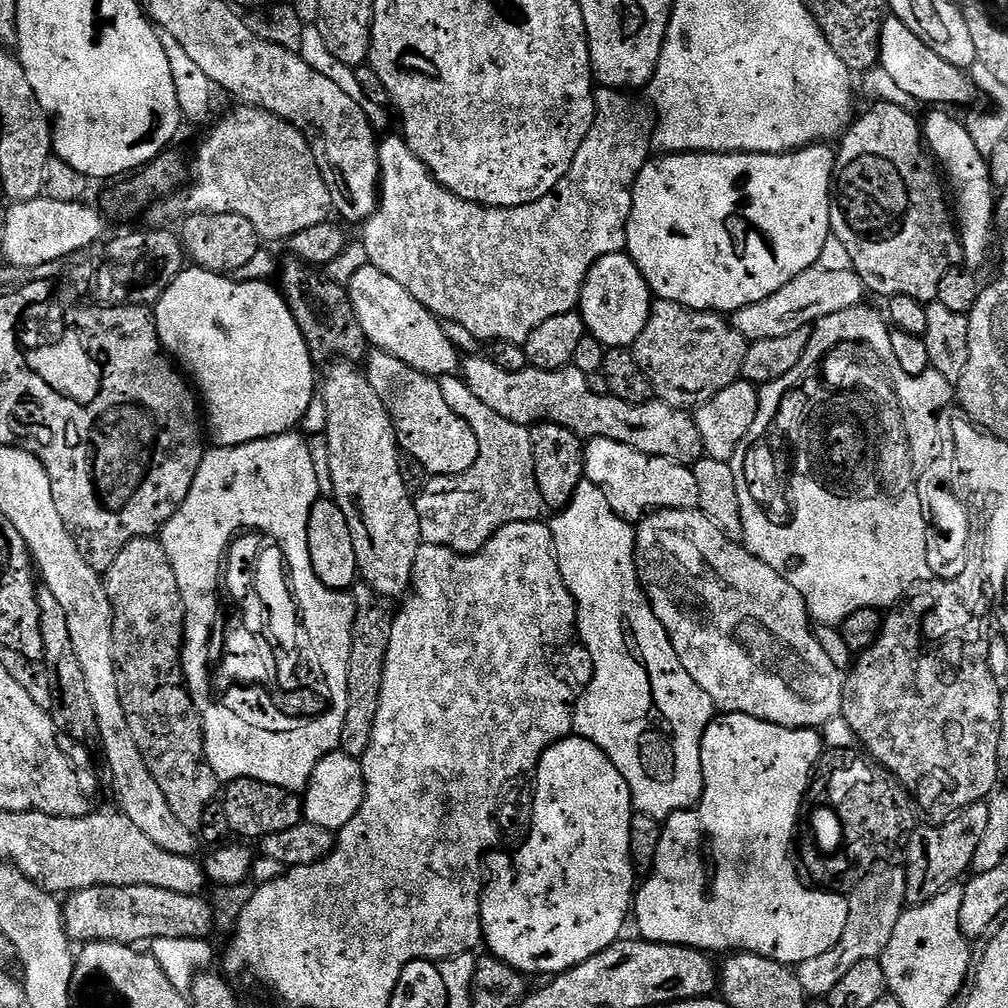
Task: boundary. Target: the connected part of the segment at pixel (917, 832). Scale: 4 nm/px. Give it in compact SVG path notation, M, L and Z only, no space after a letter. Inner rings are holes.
M987 803L971 804L964 811L955 813L951 818L937 823L936 828L913 827L906 840L908 864L906 863L906 896L909 905L925 904L942 890L957 883L960 875L971 869L974 862L974 850L986 830L986 821L990 818Z

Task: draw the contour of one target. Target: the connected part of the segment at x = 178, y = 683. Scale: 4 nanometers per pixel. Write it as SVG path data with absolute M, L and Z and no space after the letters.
M140 536L137 540L131 540L114 558L114 562L109 566L103 581L110 606L113 607L113 664L114 670L117 672L118 694L121 695L126 719L130 724L130 729L134 732L134 739L141 751L142 758L145 759L150 774L154 776L154 780L162 788L162 793L166 796L166 802L174 810L175 817L183 825L193 830L199 829L202 814L206 814L209 804L217 799L218 788L216 792L216 787L218 787L218 781L214 770L208 765L208 759L204 756L204 731L200 725L200 716L196 713L192 696L184 685L184 665L180 662L180 653L184 650L184 607L182 606L182 594L178 590L178 578L174 578L174 566L170 566L170 558L166 558L166 550L160 544L159 539Z

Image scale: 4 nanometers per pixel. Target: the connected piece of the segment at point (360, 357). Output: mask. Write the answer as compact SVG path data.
M288 258L278 268L278 287L294 314L294 322L298 322L298 330L302 330L302 338L306 338L306 346L317 361L332 362L337 358L348 362L363 361L370 345L352 308L347 287L316 272L319 271L313 265L295 258Z

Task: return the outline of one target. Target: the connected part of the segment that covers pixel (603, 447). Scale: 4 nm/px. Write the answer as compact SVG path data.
M598 438L585 443L584 474L591 484L598 486L598 490L602 490L602 494L606 494L606 502L610 502L612 509L629 522L639 521L641 517L653 510L665 508L691 508L696 510L700 506L698 502L698 481L695 480L689 465L679 464L661 456L647 456L630 446L622 446L622 442L610 442L610 438Z

